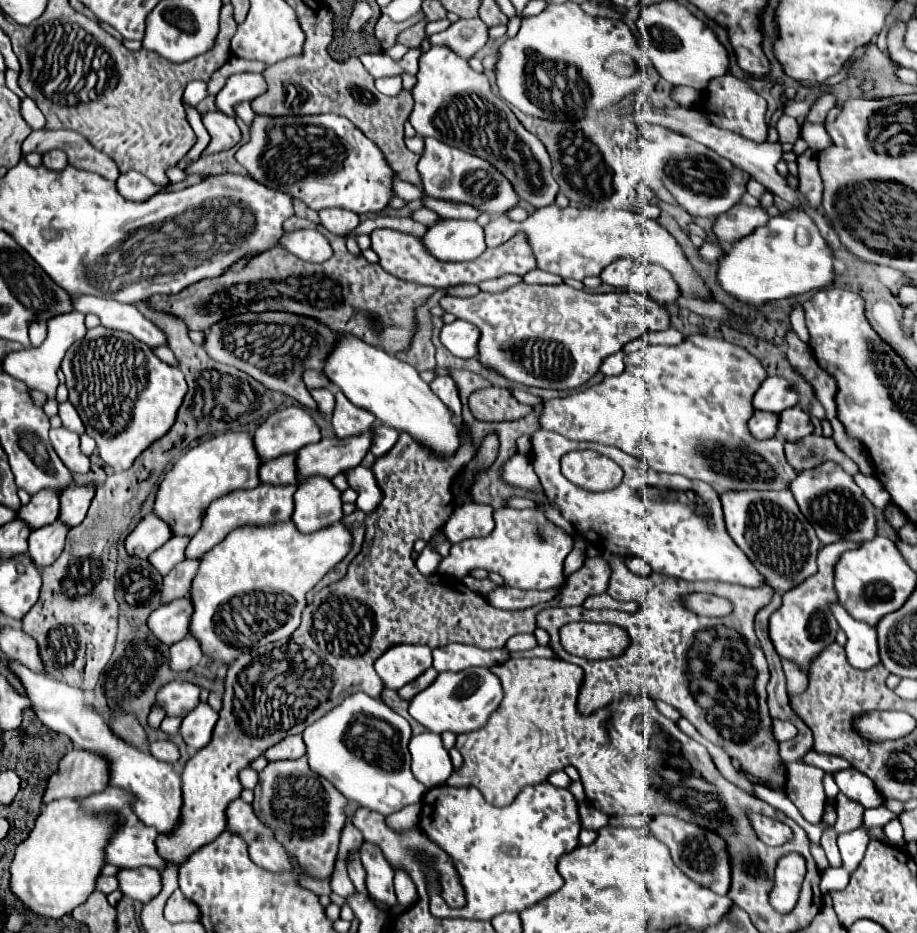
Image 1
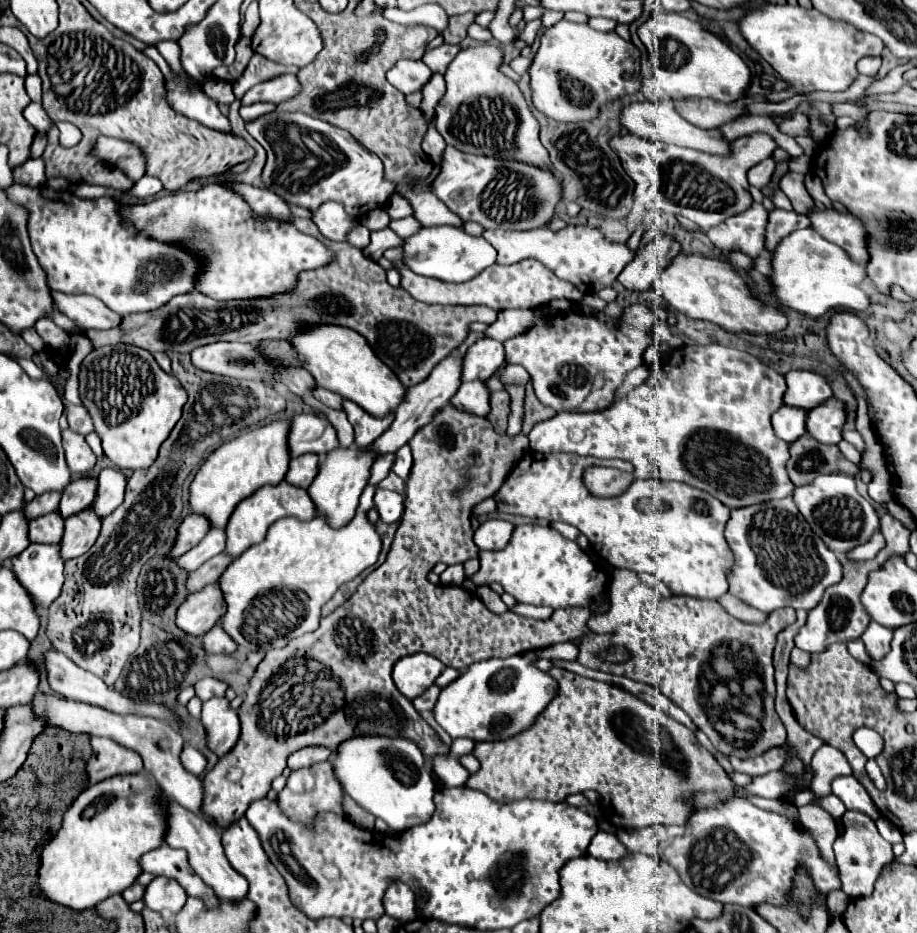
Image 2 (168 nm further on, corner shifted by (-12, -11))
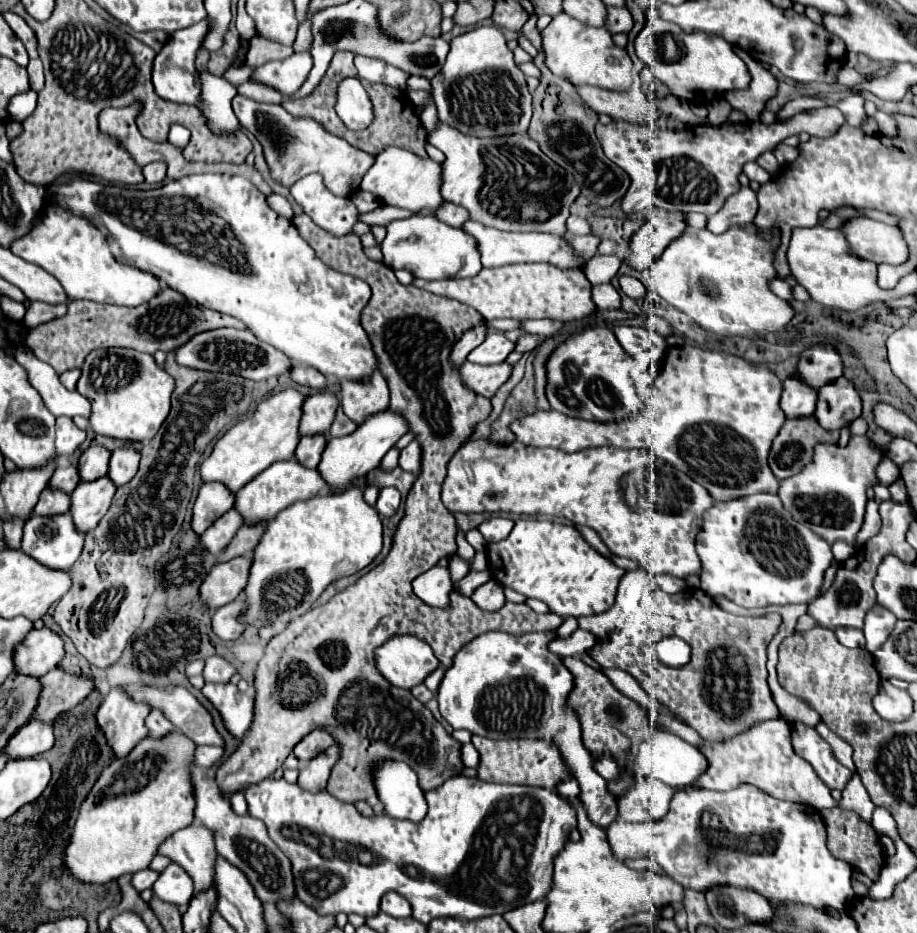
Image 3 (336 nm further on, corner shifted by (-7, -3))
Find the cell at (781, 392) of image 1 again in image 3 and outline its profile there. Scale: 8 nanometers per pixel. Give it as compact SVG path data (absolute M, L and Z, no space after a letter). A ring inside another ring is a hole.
M818 343L802 353L796 373L808 385L820 389L842 375L842 357L834 345Z

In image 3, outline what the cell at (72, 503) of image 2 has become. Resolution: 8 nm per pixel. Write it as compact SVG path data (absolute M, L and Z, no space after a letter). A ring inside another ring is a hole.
M92 445L88 447L78 463L80 469L80 477L82 481L92 481L92 479L100 479L102 475L106 475L108 471L108 463L110 463L110 451L106 447L100 445Z

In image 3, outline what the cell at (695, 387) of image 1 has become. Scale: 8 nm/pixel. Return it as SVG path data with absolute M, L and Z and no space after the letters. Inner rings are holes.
M696 345L670 347L662 371L654 377L650 387L648 407L630 419L618 423L598 423L572 419L558 411L534 411L522 419L510 423L510 431L516 435L516 441L532 447L556 447L562 451L582 451L586 447L614 445L622 449L648 449L658 459L674 465L678 471L690 475L696 483L708 489L714 501L730 501L754 493L776 493L778 479L772 475L766 457L772 445L772 439L778 435L782 423L786 421L784 411L780 409L782 381L764 365L748 363L736 355L702 349Z

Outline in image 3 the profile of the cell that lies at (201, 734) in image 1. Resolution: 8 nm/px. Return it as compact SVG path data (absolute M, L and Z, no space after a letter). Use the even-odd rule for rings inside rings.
M206 683L202 693L220 711L232 735L242 737L248 731L254 717L254 697L242 693L232 683Z

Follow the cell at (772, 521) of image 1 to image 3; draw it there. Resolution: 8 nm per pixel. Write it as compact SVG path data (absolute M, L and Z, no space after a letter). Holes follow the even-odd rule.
M772 493L714 503L702 517L702 529L696 535L696 553L702 563L700 589L712 599L722 595L742 607L814 601L824 581L824 571L834 559L830 545L794 521L778 495Z

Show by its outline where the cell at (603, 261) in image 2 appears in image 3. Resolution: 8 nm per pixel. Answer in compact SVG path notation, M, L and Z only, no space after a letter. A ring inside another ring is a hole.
M466 221L462 229L468 235L474 235L478 243L478 251L482 257L484 267L502 267L510 263L552 263L560 269L568 267L582 267L584 261L578 259L570 247L570 243L558 235L546 235L546 233L506 233L494 227L486 227L478 221Z

